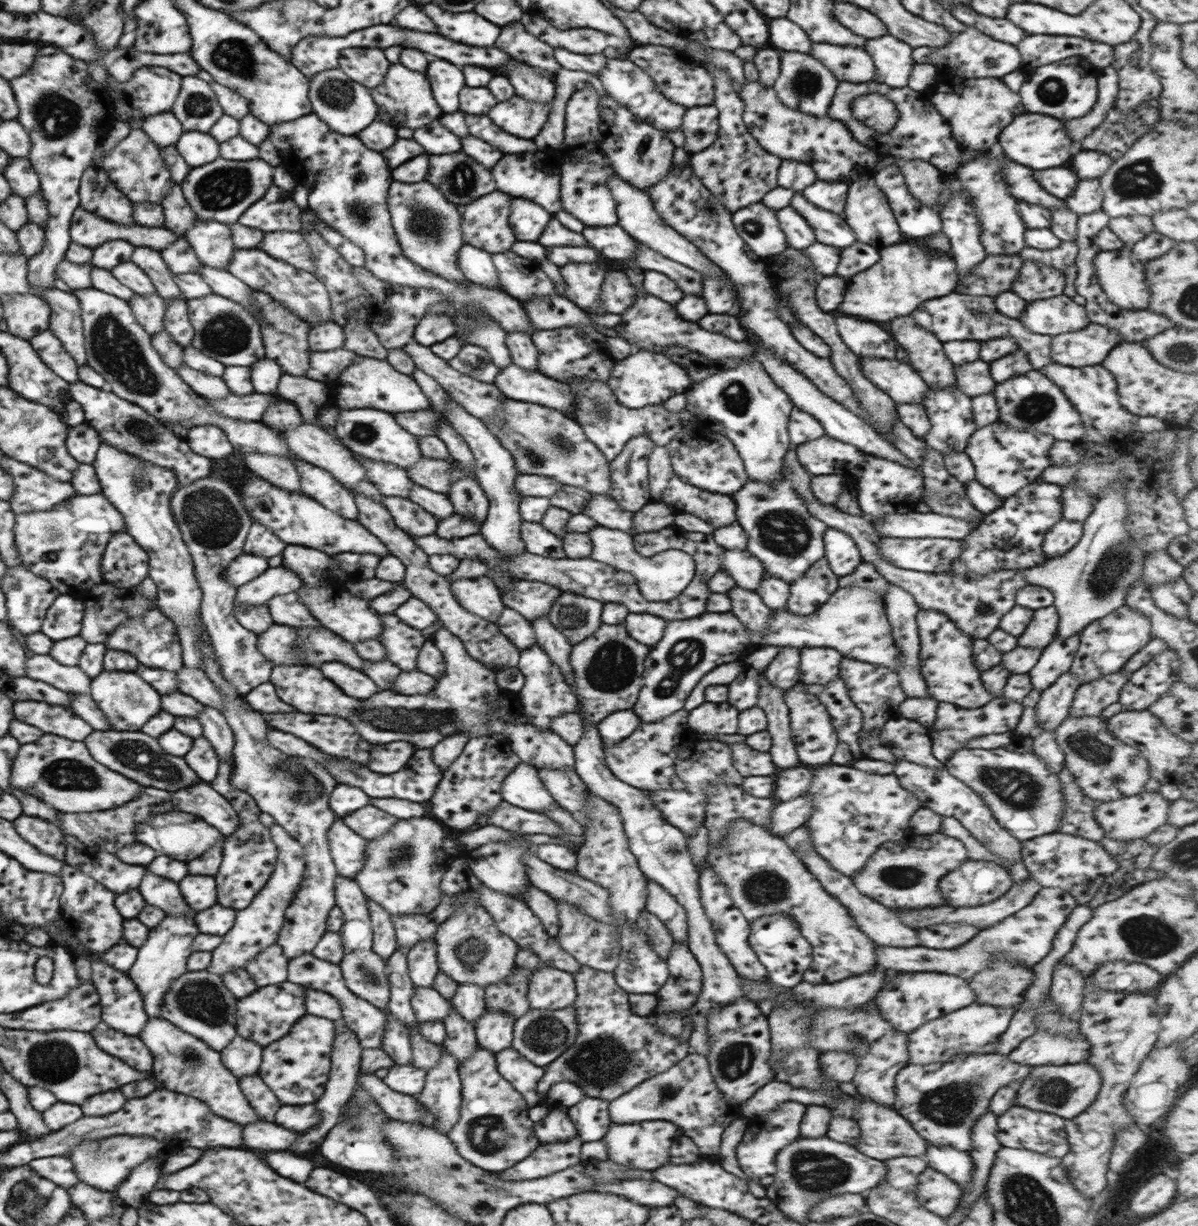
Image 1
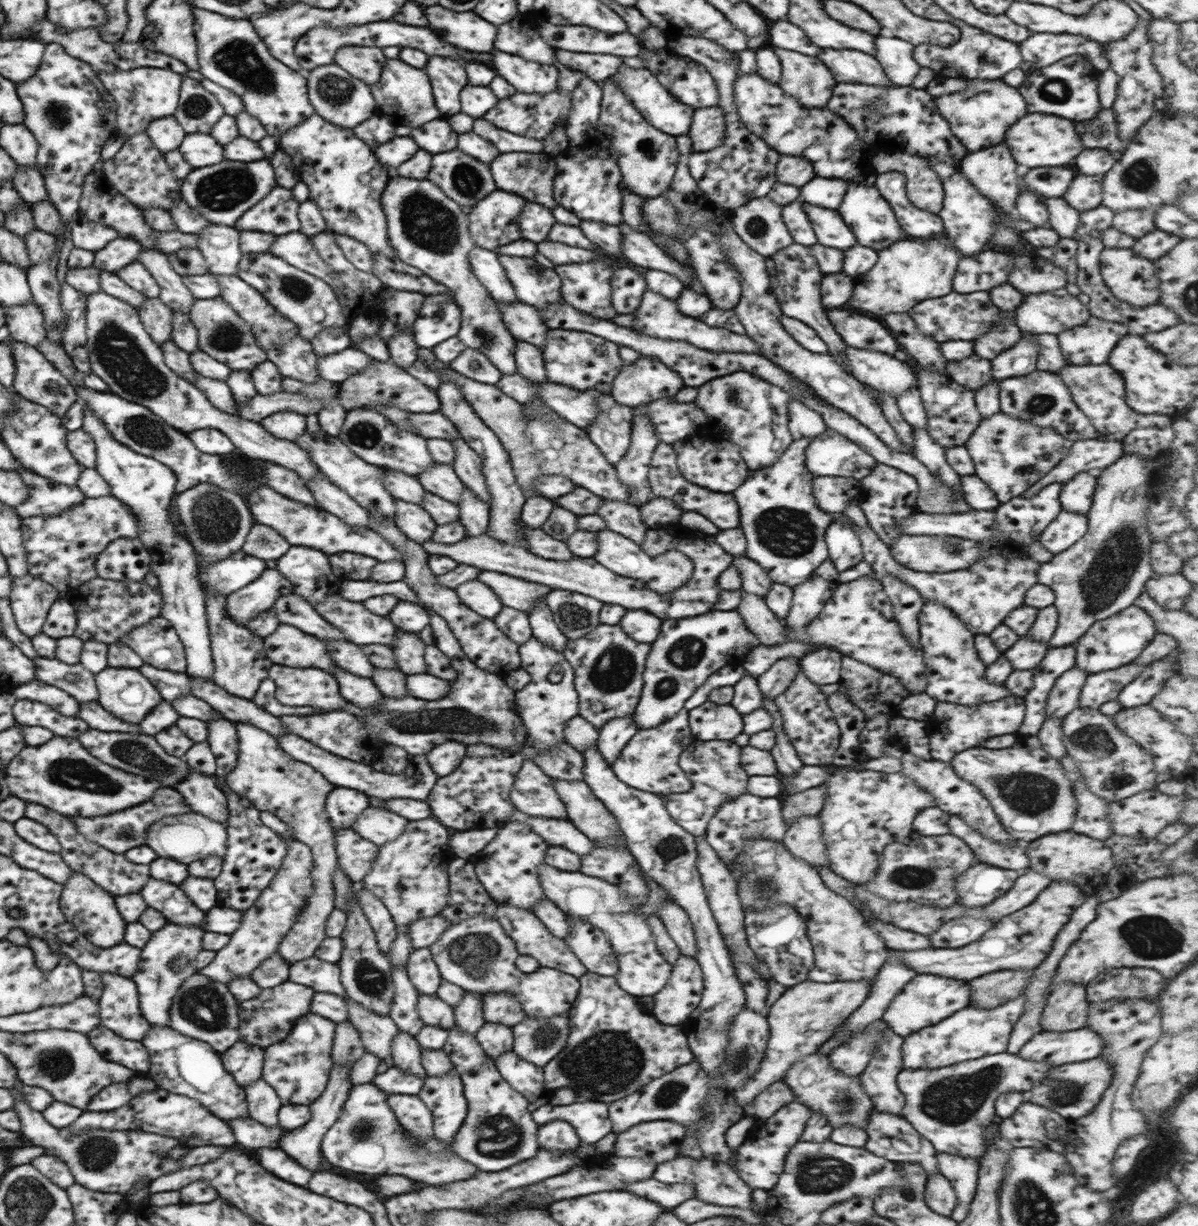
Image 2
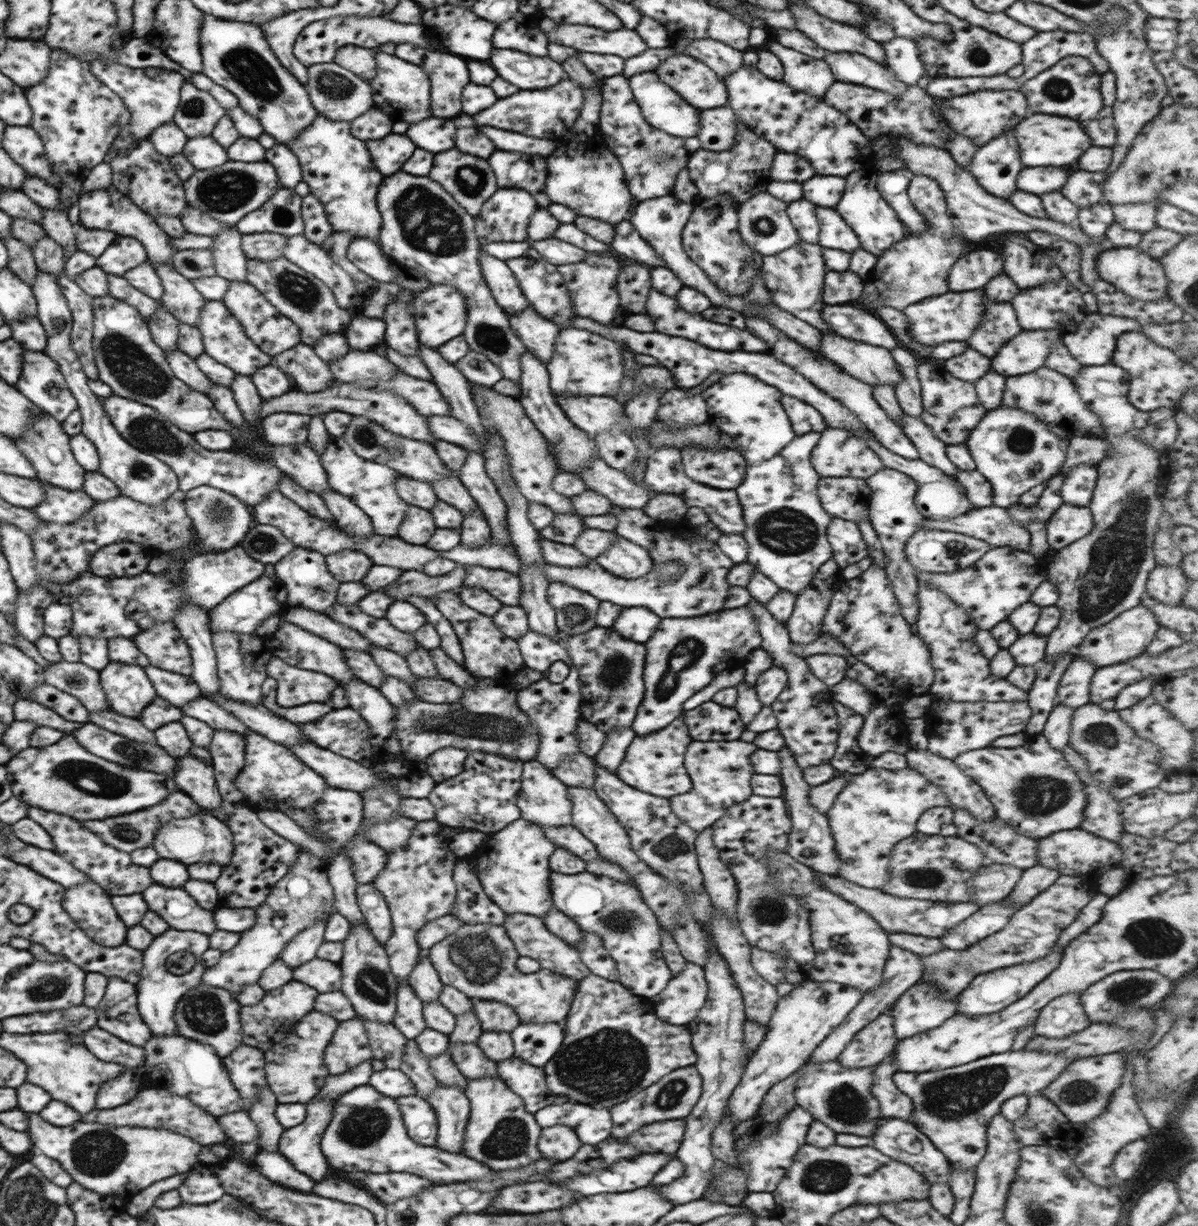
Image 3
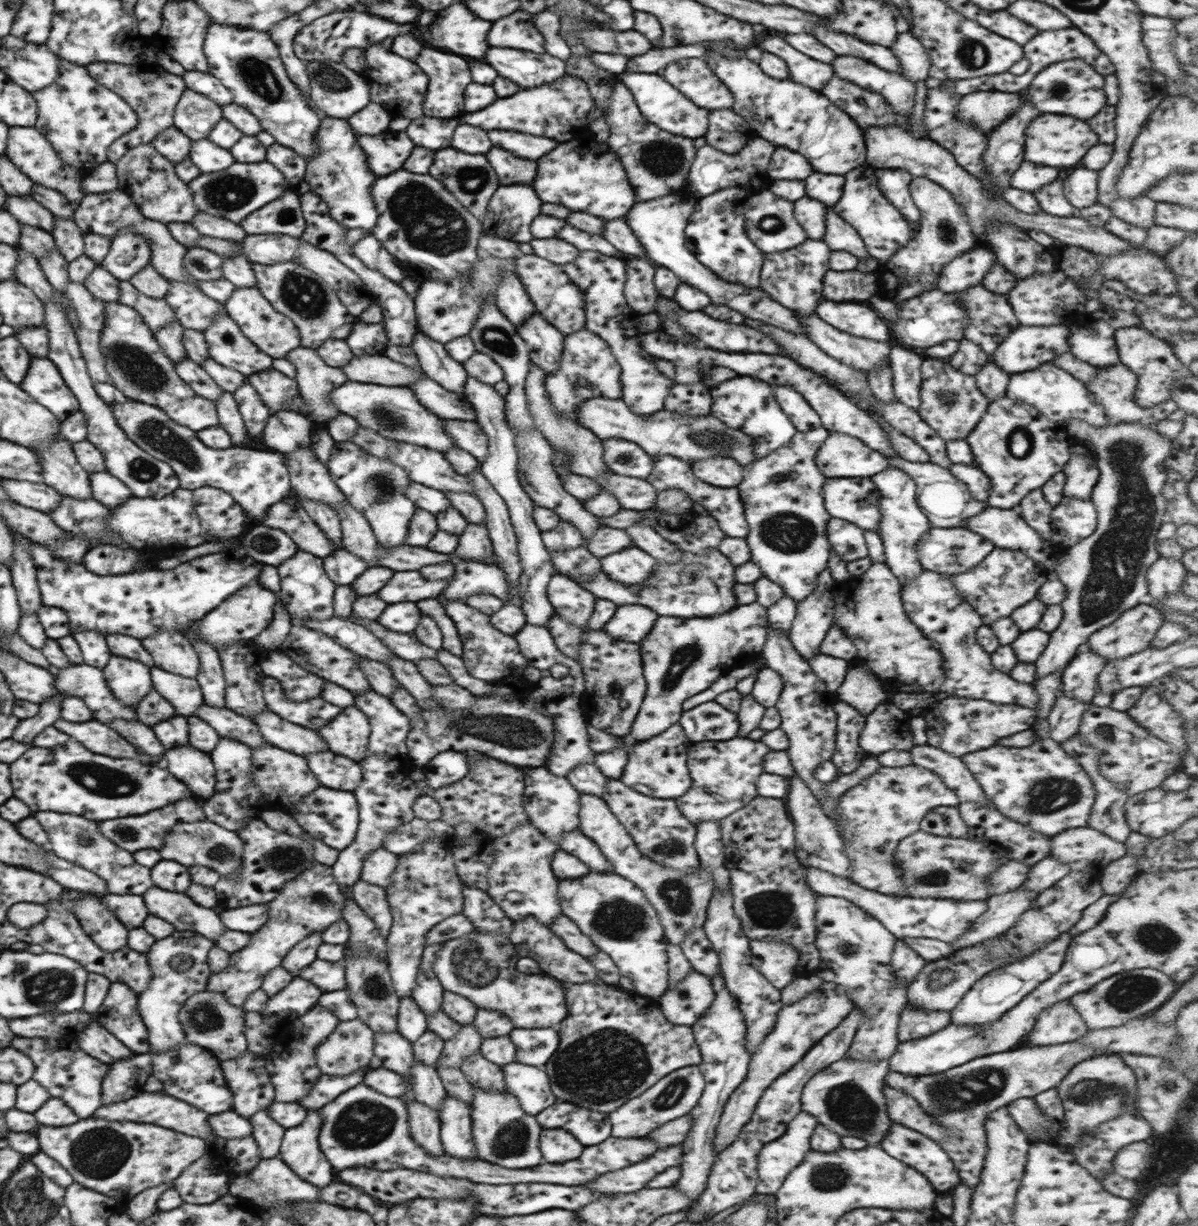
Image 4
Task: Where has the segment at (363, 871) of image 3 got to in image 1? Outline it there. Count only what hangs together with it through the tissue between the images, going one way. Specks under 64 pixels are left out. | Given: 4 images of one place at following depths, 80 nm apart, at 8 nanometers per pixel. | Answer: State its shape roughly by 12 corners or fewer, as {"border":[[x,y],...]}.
{"border":[[343,820],[327,837],[338,874],[354,879],[368,840]]}

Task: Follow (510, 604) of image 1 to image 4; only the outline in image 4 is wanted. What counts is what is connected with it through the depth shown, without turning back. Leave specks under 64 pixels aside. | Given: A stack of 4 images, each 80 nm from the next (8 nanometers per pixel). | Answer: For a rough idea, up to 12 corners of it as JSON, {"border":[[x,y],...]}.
{"border":[[459,560],[442,598],[477,594],[511,600],[498,564]]}

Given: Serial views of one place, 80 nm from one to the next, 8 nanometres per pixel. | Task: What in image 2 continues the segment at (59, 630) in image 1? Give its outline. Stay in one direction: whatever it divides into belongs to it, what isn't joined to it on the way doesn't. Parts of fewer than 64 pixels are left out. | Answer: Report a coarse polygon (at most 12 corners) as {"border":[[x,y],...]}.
{"border":[[59,596],[42,633],[54,639],[77,631],[76,607]]}

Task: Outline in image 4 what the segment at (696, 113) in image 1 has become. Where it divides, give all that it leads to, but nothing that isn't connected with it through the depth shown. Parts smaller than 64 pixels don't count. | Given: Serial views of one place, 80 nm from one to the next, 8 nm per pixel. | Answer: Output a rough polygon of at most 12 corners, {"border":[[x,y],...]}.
{"border":[[733,109],[707,114],[706,145],[740,152],[757,137]]}

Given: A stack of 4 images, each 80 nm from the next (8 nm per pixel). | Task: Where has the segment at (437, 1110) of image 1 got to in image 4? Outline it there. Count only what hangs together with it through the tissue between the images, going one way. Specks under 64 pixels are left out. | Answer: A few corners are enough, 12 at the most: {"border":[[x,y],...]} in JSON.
{"border":[[446,1095],[438,1114],[445,1153],[475,1155],[471,1108]]}

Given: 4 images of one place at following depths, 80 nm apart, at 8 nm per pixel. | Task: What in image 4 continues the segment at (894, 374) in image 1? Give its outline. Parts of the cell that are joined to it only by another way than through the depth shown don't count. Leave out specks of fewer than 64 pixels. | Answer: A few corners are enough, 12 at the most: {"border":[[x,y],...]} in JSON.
{"border":[[796,314],[822,352],[868,375],[889,343],[852,336],[816,314]]}

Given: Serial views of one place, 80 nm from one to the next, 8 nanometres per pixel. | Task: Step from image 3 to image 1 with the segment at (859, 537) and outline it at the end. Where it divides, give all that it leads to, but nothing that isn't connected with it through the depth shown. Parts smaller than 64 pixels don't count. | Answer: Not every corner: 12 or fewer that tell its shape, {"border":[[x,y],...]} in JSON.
{"border":[[828,528],[825,557],[836,576],[863,561],[854,540]]}

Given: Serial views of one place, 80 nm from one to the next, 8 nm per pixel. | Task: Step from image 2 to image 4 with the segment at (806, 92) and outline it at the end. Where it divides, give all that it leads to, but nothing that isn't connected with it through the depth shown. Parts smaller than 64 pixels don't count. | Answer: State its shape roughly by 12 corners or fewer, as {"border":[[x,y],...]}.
{"border":[[774,32],[753,44],[786,62],[790,80],[821,92],[832,65],[790,48]]}

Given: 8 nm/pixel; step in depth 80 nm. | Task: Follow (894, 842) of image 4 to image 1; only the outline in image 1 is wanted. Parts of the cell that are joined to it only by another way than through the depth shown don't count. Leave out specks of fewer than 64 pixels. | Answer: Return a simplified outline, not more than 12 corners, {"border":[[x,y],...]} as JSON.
{"border":[[808,766],[804,825],[852,878],[921,806],[894,773]]}

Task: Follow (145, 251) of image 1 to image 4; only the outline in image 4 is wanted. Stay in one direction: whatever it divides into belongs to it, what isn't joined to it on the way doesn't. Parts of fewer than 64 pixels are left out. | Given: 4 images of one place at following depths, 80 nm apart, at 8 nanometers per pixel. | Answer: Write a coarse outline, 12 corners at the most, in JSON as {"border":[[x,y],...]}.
{"border":[[170,282],[165,299],[184,329],[204,332],[216,302],[188,282]]}

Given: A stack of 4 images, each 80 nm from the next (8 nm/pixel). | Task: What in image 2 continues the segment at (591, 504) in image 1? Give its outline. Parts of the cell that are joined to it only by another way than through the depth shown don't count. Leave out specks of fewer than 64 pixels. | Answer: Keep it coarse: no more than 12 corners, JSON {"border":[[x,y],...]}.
{"border":[[602,499],[596,513],[612,532],[643,543],[639,507]]}

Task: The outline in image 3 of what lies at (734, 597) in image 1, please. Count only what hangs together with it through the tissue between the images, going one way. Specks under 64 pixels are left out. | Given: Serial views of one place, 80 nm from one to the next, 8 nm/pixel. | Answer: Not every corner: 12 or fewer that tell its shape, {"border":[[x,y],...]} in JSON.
{"border":[[765,604],[747,607],[772,666],[789,674],[770,705],[802,770],[830,763],[839,737],[830,688],[792,653]]}

